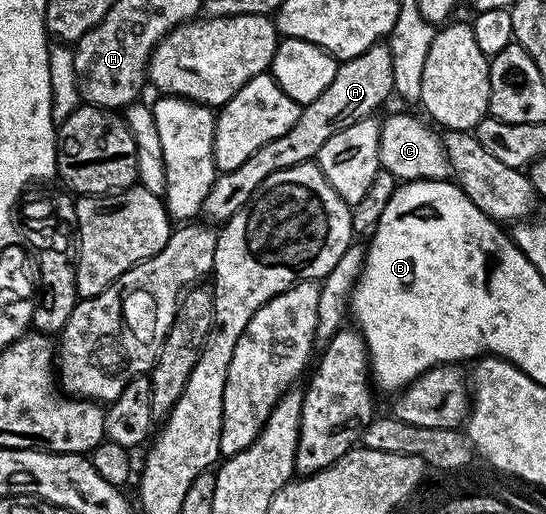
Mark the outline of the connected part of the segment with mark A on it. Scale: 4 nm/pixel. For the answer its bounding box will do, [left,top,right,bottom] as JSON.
[201,42,393,221]

